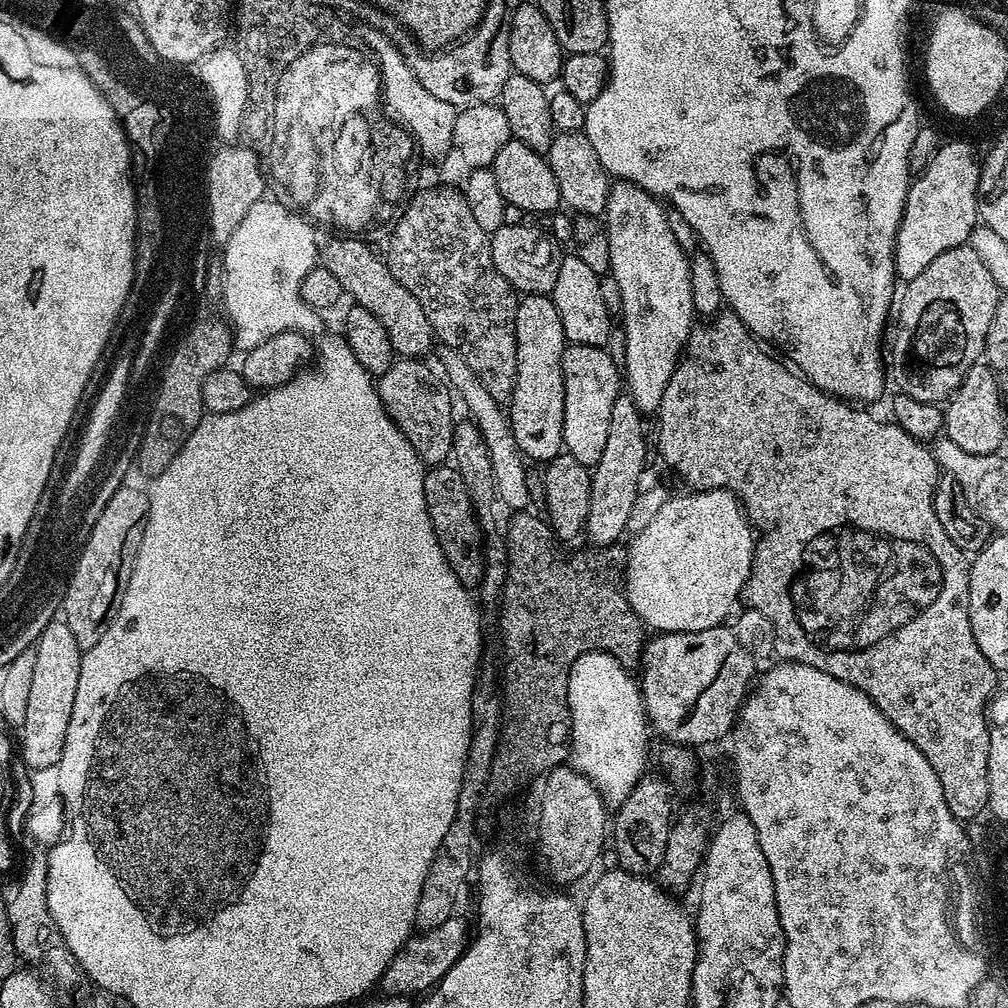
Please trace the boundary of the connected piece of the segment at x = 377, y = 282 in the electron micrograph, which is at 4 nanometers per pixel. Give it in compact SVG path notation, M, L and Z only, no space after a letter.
M363 239L360 240L332 240L328 249L323 249L322 264L330 269L334 277L338 278L343 291L355 303L361 304L382 326L386 326L386 334L390 334L392 351L400 358L424 358L433 351L434 335L427 321L425 311L417 298L394 278L385 261L375 256L372 249Z

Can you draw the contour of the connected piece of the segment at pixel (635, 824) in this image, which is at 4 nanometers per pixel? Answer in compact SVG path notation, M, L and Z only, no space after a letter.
M644 774L641 777L639 784L615 809L610 824L610 844L616 847L615 863L635 876L651 877L658 866L662 866L662 854L666 854L666 842L672 829L674 811L672 796L668 793L669 785L657 776Z

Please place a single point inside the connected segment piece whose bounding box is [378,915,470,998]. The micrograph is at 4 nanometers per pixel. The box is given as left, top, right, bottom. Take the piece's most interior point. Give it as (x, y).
(422, 961)

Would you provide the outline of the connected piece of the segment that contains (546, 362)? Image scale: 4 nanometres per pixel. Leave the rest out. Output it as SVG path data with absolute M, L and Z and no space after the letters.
M528 294L519 301L516 342L517 376L512 399L506 408L507 417L522 455L532 462L547 462L564 451L562 354L566 341L562 318L558 318L551 295Z

